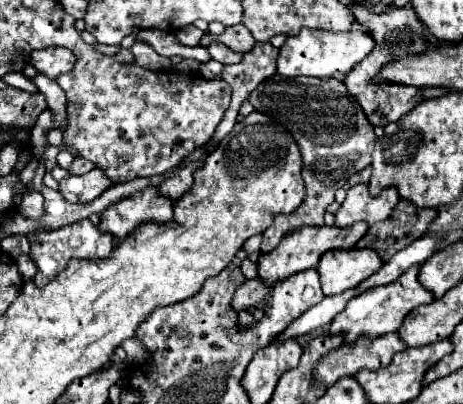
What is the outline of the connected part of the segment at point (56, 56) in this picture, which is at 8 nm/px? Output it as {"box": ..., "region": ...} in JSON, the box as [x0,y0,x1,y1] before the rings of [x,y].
{"box":[29,47,75,79],"region":[[[47,47],[47,49],[37,49],[29,57],[29,63],[49,79],[57,79],[63,73],[69,73],[75,65],[75,55],[65,49],[65,47]]]}

